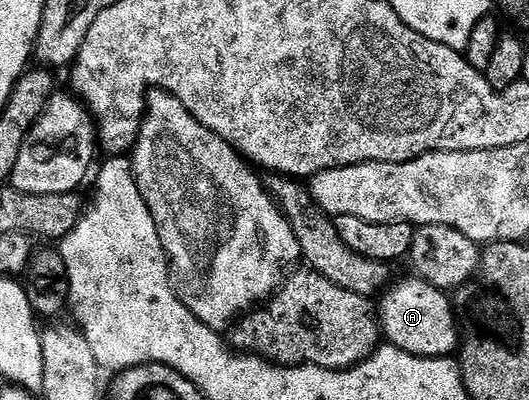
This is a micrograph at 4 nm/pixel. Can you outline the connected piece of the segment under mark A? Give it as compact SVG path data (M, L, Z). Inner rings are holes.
M410 276L404 281L396 280L378 298L377 320L386 344L396 345L414 357L451 357L461 341L452 298L422 277Z

